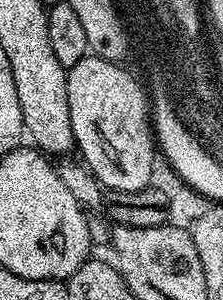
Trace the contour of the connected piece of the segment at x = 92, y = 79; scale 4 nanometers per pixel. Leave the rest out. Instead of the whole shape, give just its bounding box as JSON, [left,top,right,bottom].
[65,54,155,192]

